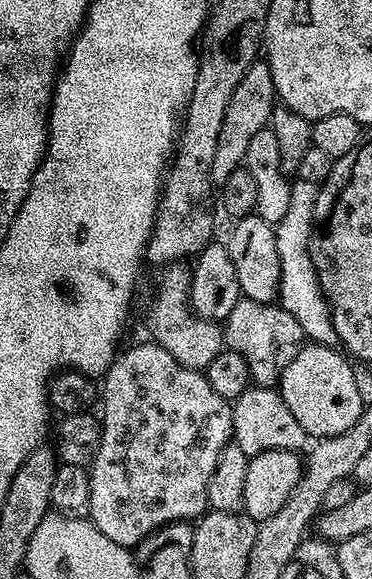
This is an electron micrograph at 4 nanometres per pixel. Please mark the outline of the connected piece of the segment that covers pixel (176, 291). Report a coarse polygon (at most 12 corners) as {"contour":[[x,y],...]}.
{"contour":[[168,269],[149,304],[152,339],[203,370],[223,350],[220,323],[189,307],[190,269]]}

